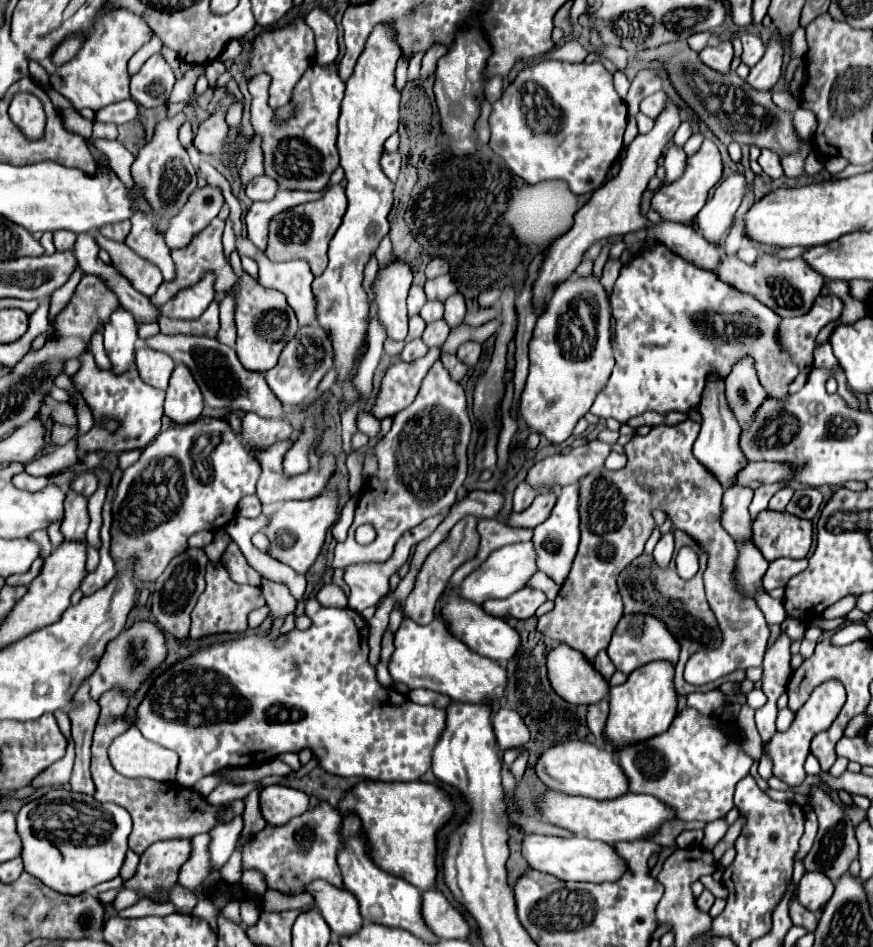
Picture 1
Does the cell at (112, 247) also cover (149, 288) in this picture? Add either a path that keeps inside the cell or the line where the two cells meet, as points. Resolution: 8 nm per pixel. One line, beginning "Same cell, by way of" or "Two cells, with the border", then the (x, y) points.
Same cell, by way of (129, 269)

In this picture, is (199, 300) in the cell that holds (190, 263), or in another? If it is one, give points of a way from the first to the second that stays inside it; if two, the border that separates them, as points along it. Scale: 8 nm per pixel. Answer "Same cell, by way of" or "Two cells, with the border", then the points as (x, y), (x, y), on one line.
Two cells, with the border (161, 307), (168, 303), (182, 289), (198, 283), (207, 272), (213, 272), (217, 277), (215, 292)

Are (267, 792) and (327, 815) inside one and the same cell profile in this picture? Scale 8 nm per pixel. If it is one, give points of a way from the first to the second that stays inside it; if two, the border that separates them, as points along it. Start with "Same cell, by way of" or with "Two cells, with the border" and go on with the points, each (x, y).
Two cells, with the border (266, 824), (270, 824), (273, 826), (285, 825), (290, 819), (303, 815), (309, 808)

